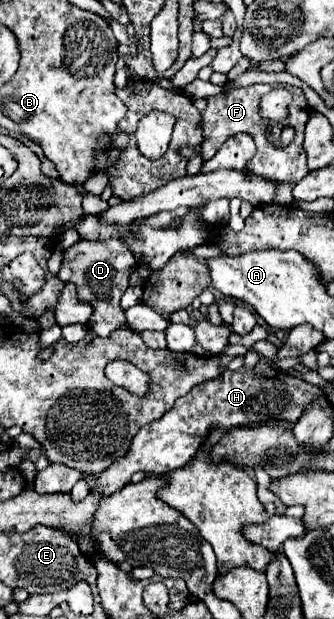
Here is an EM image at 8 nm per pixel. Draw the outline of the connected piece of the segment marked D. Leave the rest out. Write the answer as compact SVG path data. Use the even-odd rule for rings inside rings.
M80 239L70 249L64 251L64 261L62 261L58 277L64 283L78 285L78 297L84 303L90 303L94 309L94 315L90 317L88 327L96 335L108 337L108 333L112 333L114 329L128 327L124 309L120 307L120 297L126 291L126 287L130 283L130 273L134 269L136 269L136 259L126 243L122 243L118 239L108 239L108 241Z

